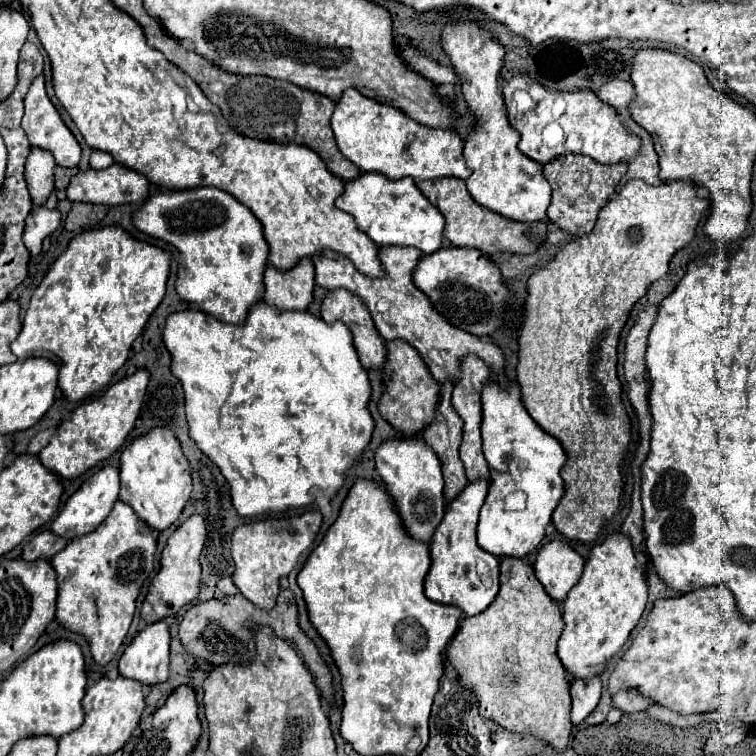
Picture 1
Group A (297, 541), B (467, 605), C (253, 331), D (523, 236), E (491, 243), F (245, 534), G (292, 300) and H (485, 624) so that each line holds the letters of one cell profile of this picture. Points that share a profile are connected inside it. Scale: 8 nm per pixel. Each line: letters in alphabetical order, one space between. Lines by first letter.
A F
B
C
D E
G
H

